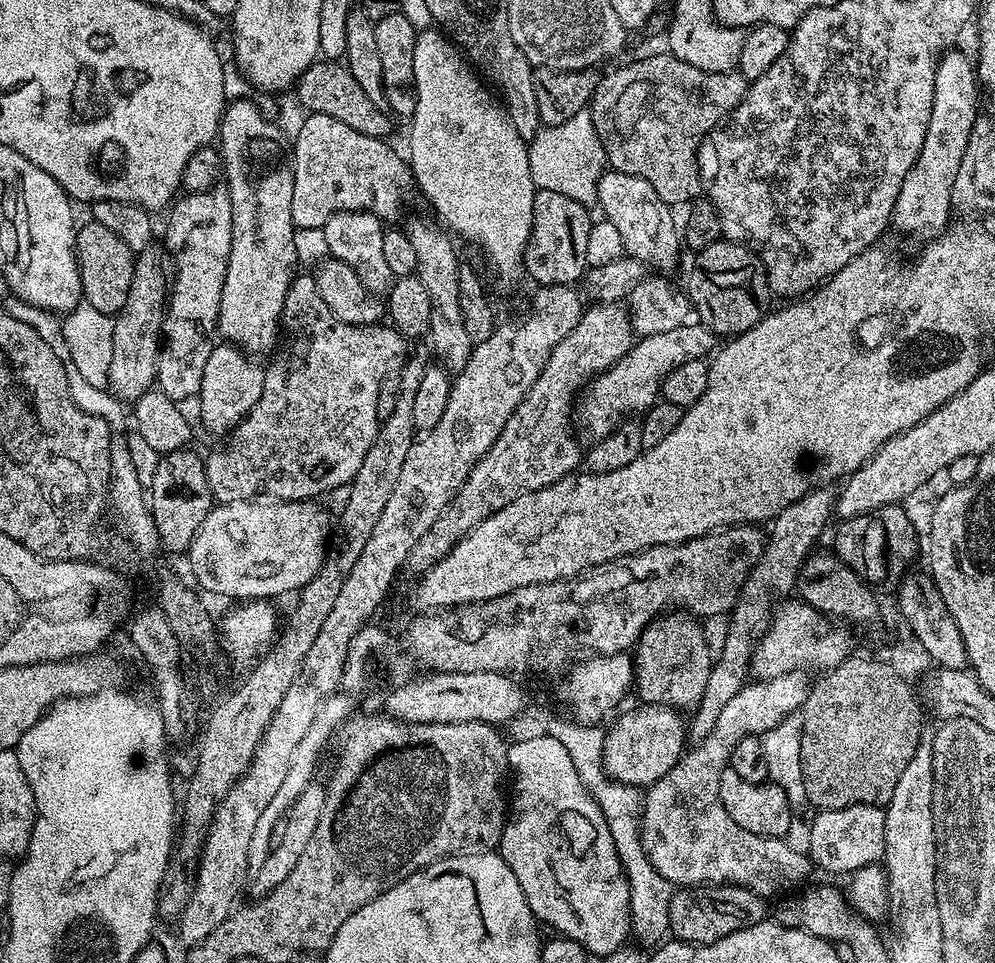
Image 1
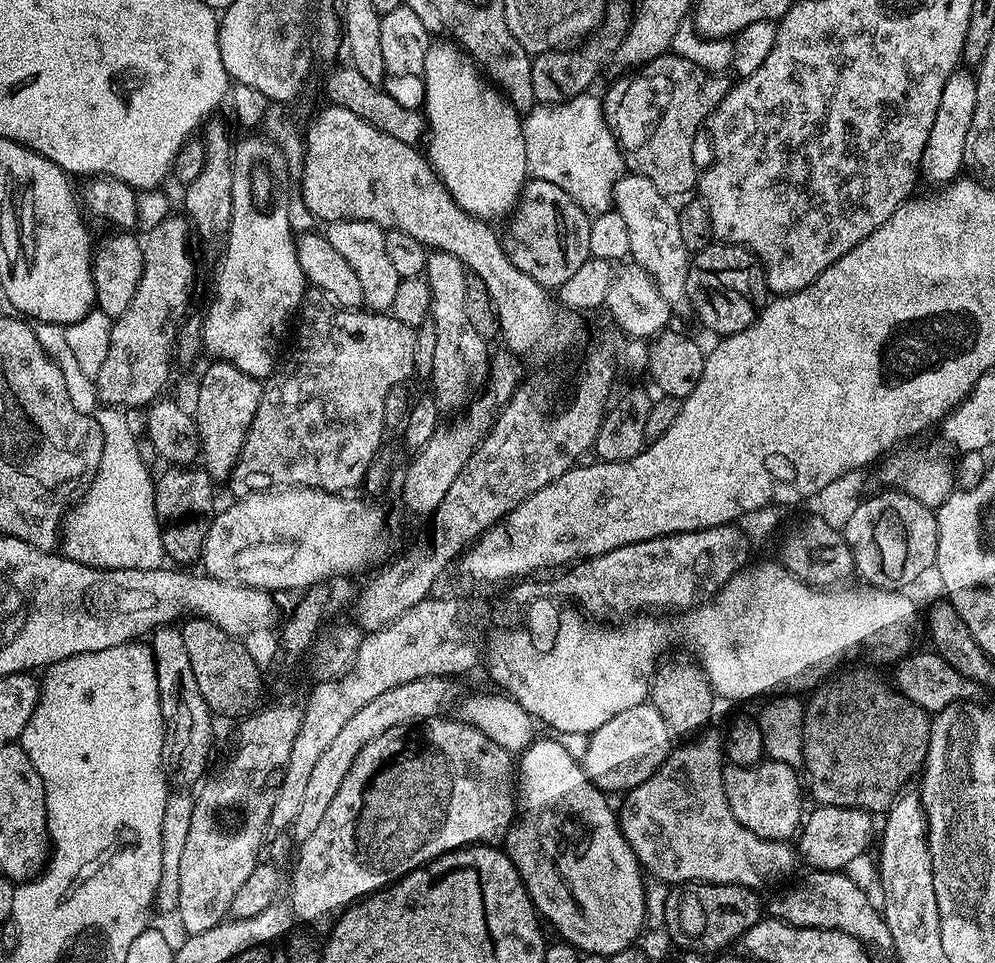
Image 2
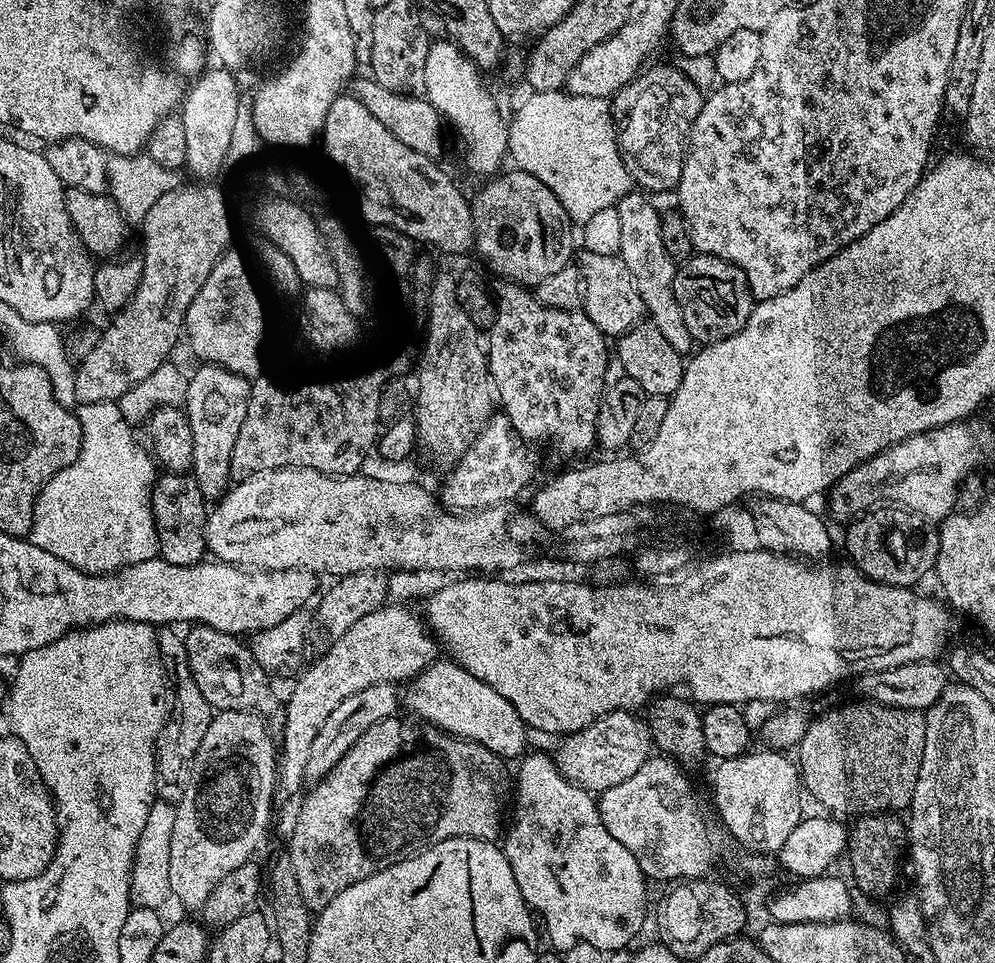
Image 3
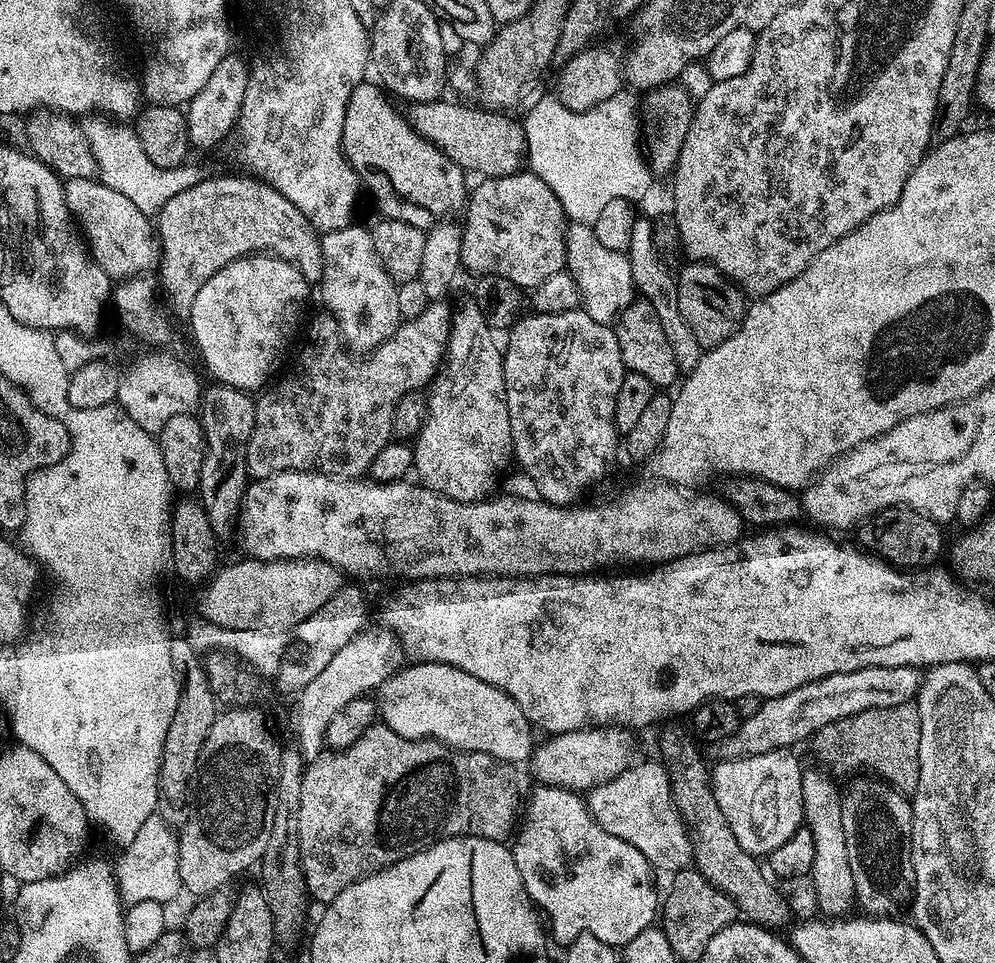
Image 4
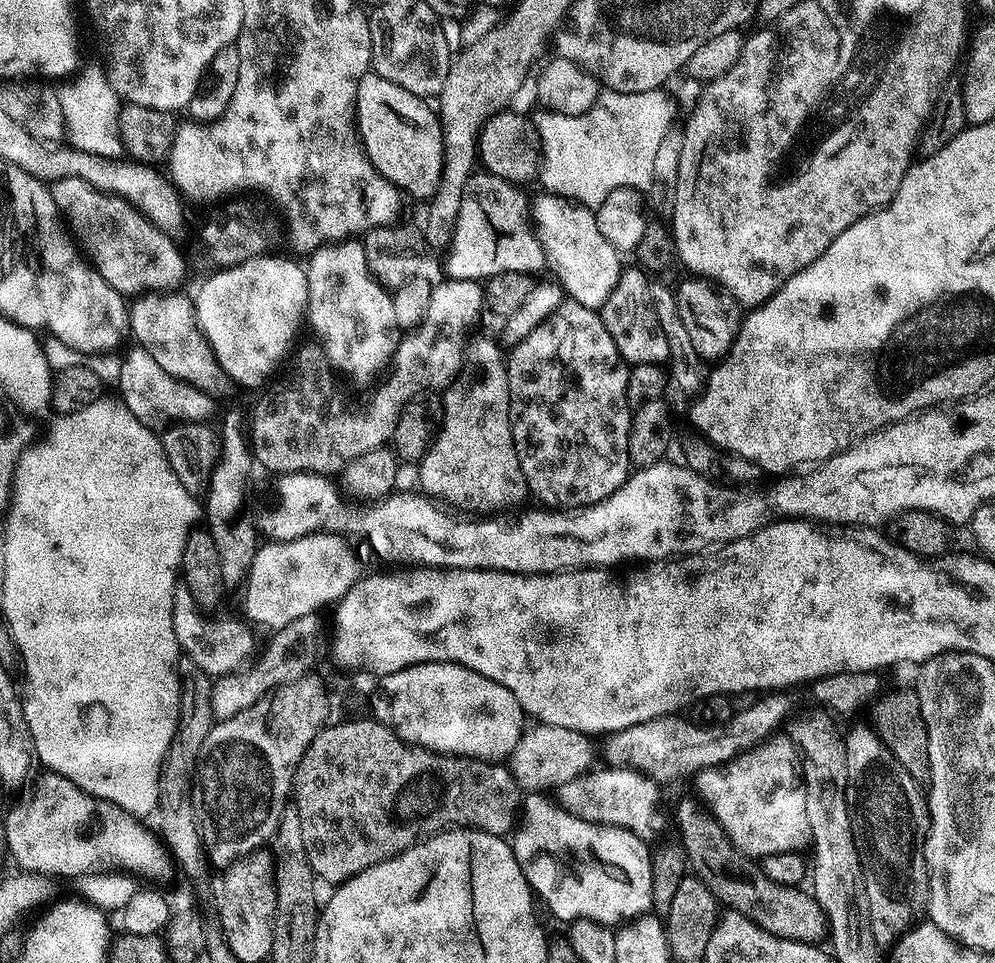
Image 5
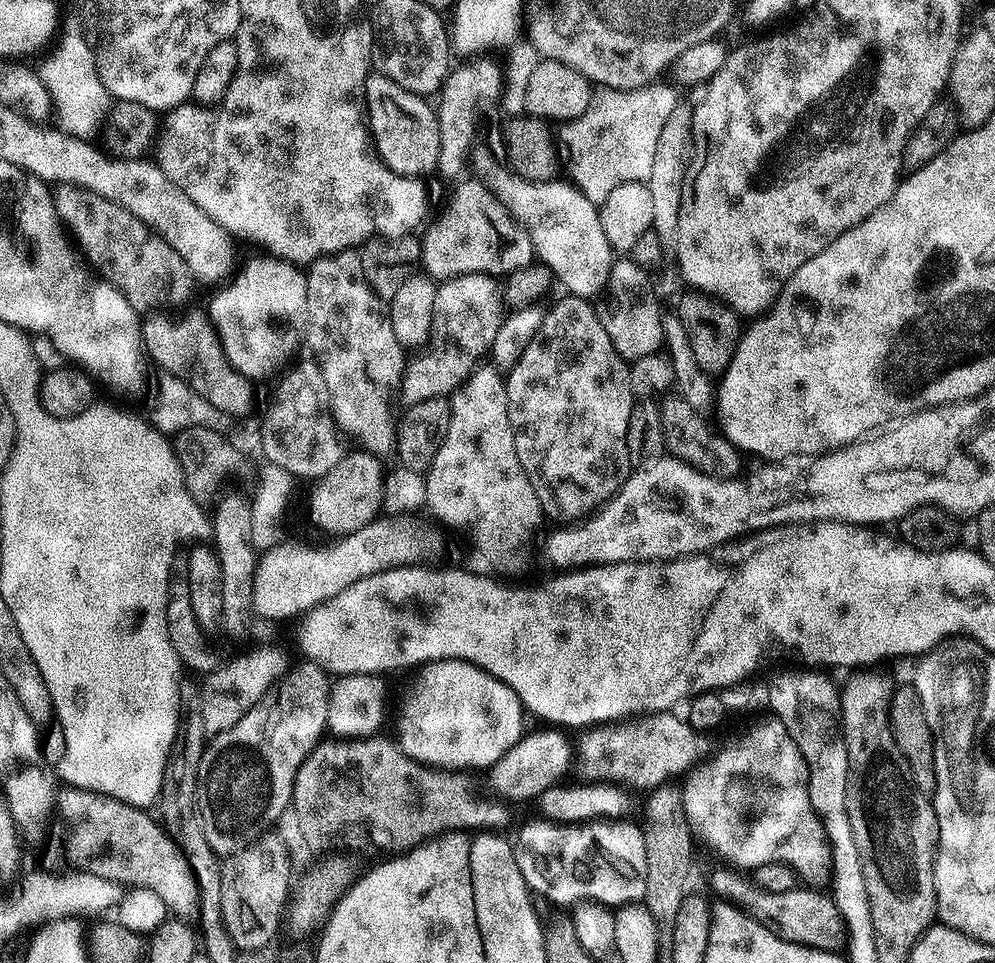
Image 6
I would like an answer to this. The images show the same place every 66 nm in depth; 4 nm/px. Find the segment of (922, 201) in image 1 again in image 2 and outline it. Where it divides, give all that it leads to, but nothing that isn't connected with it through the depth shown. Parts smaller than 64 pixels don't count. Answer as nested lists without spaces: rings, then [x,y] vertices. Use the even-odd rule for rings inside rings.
[[[957,70],[946,82],[942,90],[942,102],[938,106],[938,114],[934,118],[934,126],[930,130],[930,138],[926,142],[926,150],[920,159],[919,175],[924,176],[935,186],[943,186],[955,179],[964,168],[964,147],[966,134],[970,134],[970,118],[974,116],[976,101],[976,78],[971,71]]]

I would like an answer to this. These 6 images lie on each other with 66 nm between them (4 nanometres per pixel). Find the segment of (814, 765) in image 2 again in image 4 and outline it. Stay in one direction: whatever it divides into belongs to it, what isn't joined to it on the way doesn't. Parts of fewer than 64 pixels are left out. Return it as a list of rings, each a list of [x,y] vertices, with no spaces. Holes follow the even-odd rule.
[[[915,703],[862,710],[853,716],[842,718],[822,726],[810,741],[823,767],[833,777],[848,776],[865,768],[873,777],[891,784],[899,792],[911,794],[918,786],[918,742],[920,741],[920,719]]]

